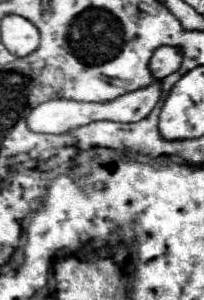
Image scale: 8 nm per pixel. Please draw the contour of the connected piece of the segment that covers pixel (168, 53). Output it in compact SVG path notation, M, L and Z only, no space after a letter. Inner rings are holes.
M160 47L150 59L150 69L154 71L156 79L164 79L178 69L178 63L182 63L182 55L178 55L174 47Z

